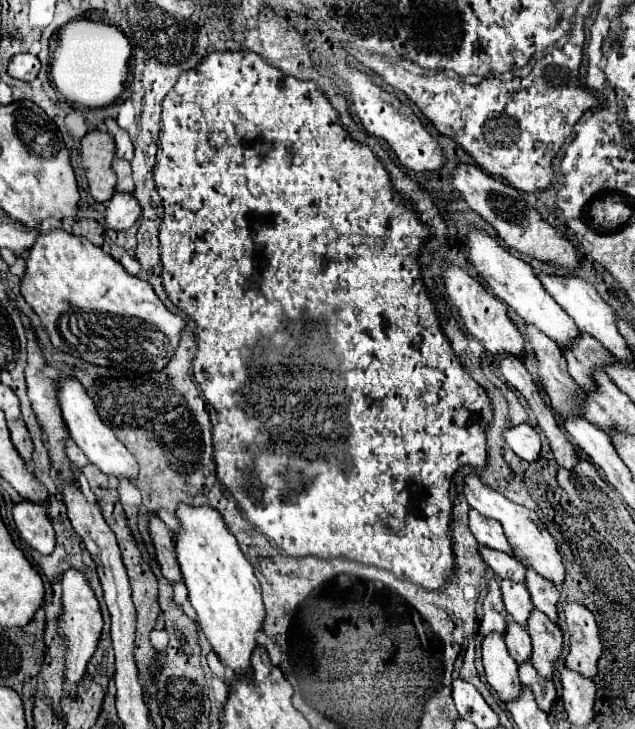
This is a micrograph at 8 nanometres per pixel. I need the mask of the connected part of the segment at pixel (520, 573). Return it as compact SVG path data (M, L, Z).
M478 547L478 553L482 557L482 561L486 561L486 565L494 571L496 577L500 579L512 579L522 583L524 581L524 567L520 561L516 561L514 555L496 551L496 549L488 549L488 547Z

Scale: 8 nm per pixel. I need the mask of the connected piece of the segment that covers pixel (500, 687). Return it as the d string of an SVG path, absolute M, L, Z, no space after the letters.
M488 633L482 637L482 661L486 671L486 681L498 693L498 697L508 703L520 691L518 665L512 661L504 637L500 633Z

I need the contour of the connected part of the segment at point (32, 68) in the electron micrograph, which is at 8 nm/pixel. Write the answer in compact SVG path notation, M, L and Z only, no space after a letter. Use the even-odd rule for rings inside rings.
M18 53L8 63L8 75L14 79L34 81L38 71L40 71L40 61L30 53Z

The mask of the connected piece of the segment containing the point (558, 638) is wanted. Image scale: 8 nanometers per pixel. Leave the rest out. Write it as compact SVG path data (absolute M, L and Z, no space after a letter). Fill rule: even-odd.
M532 609L530 621L526 623L526 631L532 639L532 665L542 677L552 677L554 661L562 649L562 633L556 623L552 623L542 611Z

